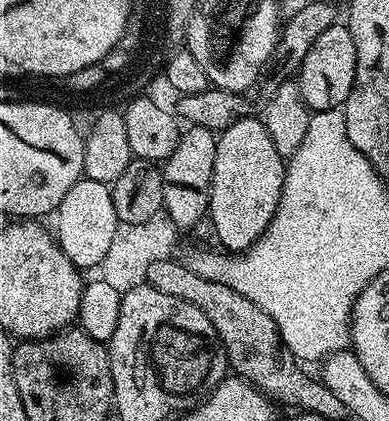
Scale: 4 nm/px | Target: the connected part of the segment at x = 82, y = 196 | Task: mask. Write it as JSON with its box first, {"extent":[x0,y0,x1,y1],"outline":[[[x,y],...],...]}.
{"extent":[55,177,120,269],"outline":[[[82,177],[63,197],[63,201],[60,202],[55,212],[56,219],[55,238],[68,259],[78,269],[98,268],[111,248],[117,226],[120,223],[120,219],[115,213],[112,188],[106,183]]]}

